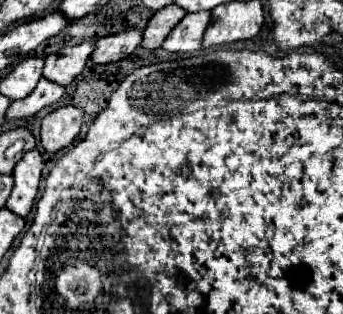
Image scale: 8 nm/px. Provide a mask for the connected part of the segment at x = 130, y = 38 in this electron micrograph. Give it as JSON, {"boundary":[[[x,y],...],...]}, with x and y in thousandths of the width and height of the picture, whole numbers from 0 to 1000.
{"boundary":[[[364,92],[364,105],[335,105],[318,118],[294,118],[283,131],[283,150],[265,175],[277,201],[318,201],[347,194],[394,162],[399,143],[411,143],[417,99],[411,92]]]}

